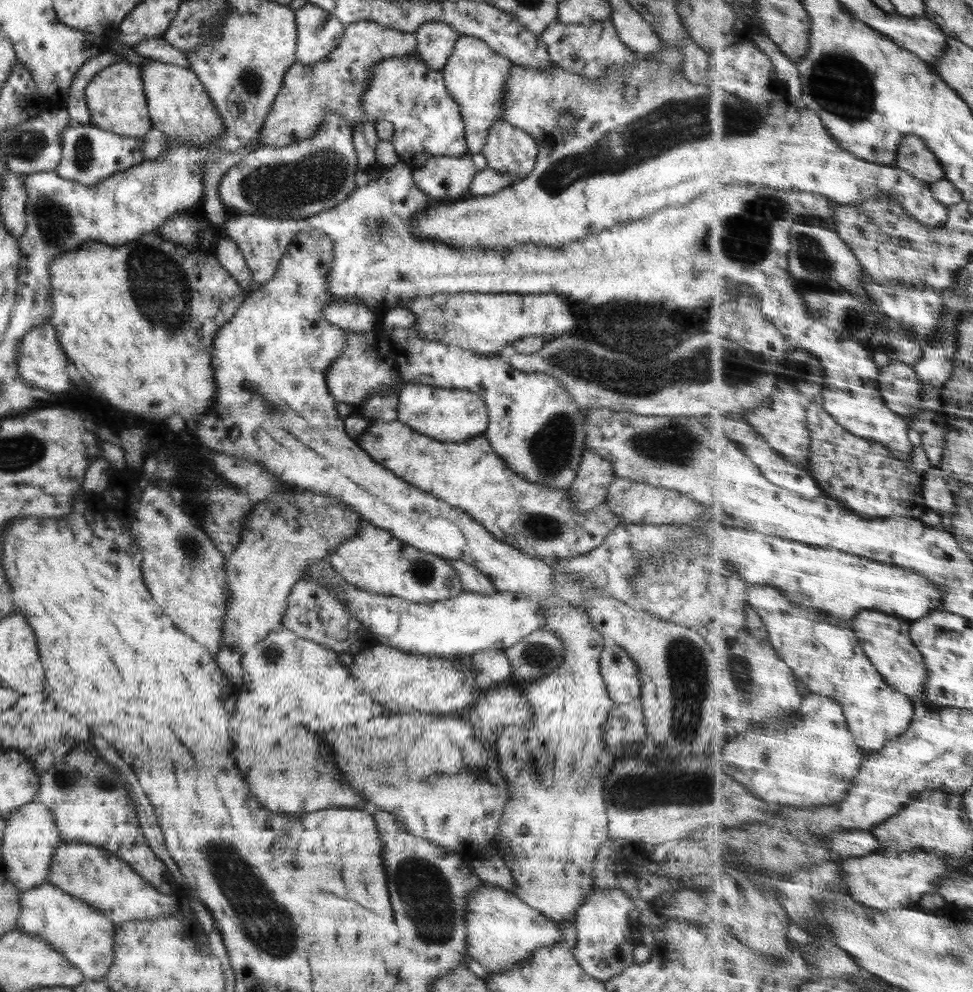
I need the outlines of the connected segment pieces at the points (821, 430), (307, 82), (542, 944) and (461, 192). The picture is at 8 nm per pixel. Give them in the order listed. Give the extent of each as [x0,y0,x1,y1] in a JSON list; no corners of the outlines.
[[807,401,933,519],[257,20,415,147],[466,884,564,972],[410,155,476,201]]

